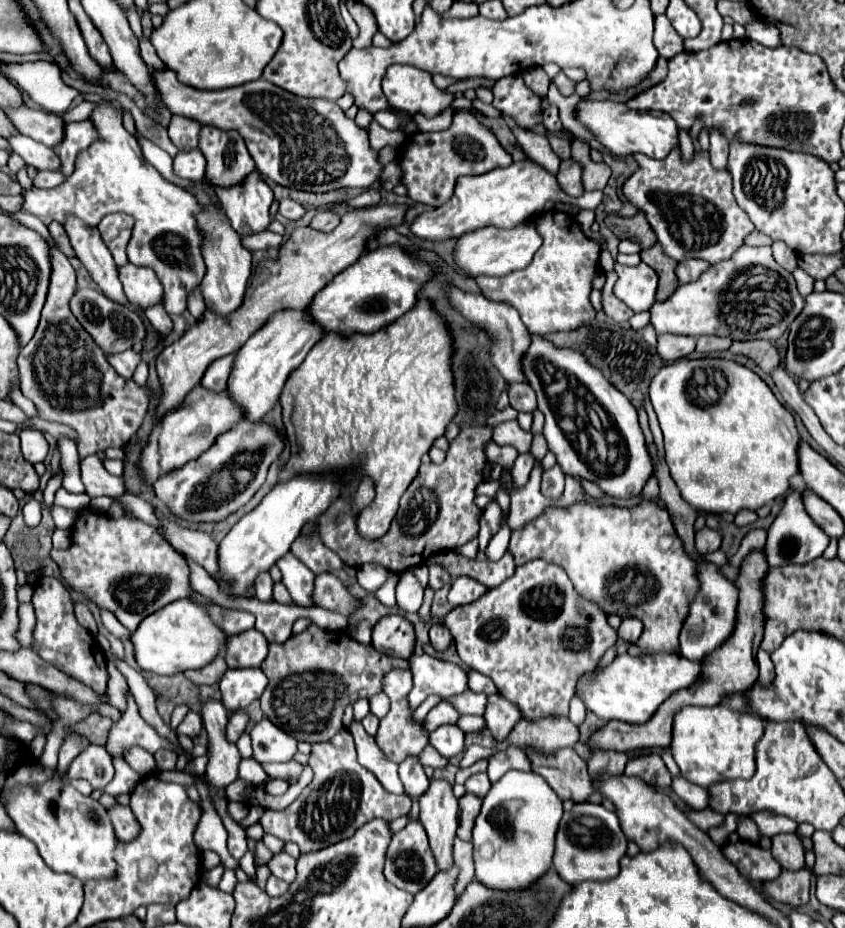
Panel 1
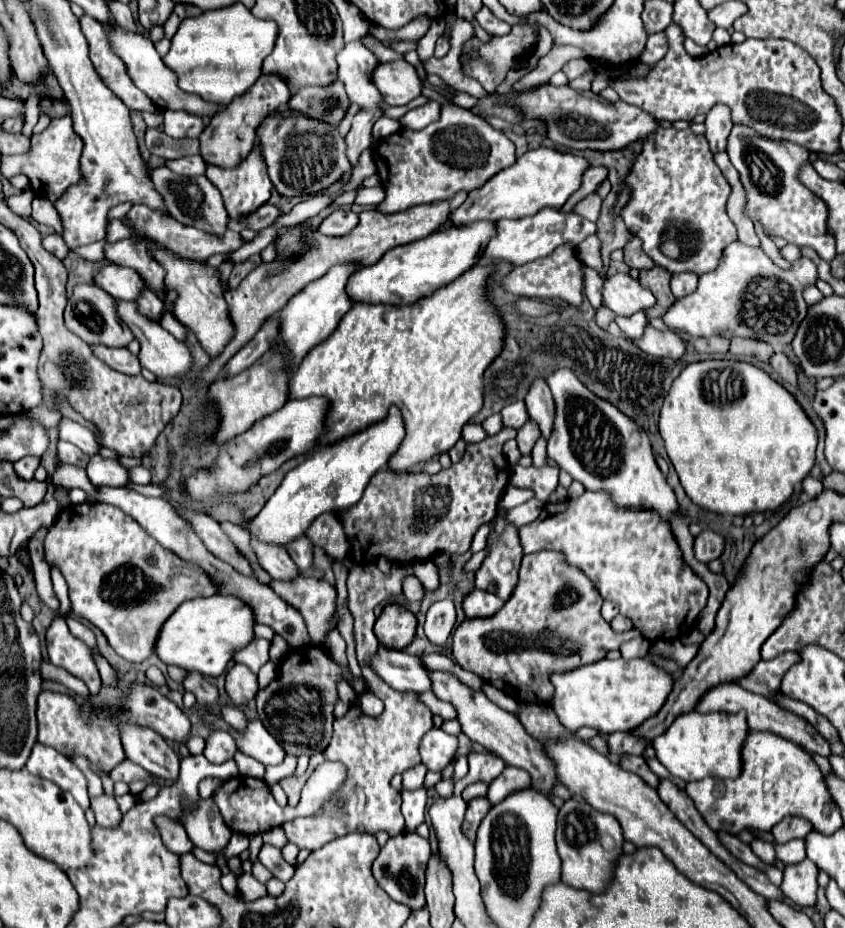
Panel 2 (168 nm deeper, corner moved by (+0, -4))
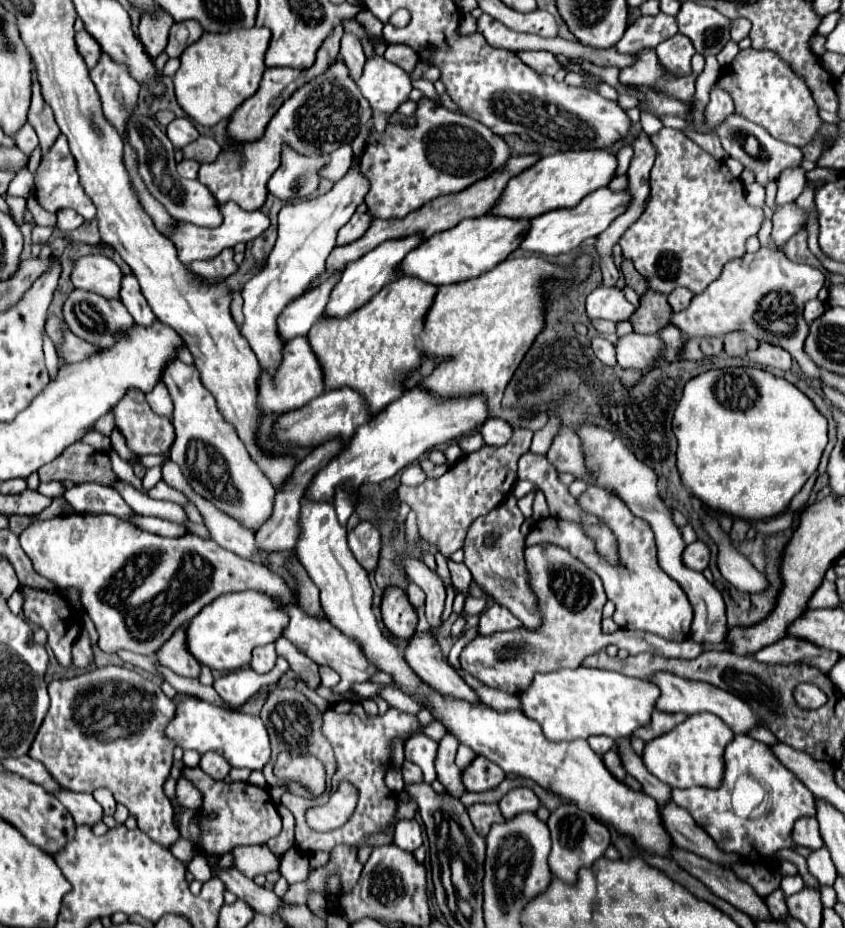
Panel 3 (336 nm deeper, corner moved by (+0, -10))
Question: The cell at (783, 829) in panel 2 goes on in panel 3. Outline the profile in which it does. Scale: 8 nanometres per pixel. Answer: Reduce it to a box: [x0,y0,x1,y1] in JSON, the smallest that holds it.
[792,816,824,850]

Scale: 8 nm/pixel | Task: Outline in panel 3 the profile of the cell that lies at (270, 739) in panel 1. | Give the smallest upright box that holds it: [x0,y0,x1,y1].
[164,696,270,770]

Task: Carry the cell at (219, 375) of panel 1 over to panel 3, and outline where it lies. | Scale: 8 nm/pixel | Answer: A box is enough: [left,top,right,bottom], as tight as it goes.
[278,272,342,340]

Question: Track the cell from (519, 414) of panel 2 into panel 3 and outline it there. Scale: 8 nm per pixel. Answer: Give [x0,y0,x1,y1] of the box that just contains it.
[480,418,510,446]

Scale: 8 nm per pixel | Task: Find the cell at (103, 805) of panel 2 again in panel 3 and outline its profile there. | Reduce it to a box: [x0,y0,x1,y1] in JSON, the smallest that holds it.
[52,790,102,826]

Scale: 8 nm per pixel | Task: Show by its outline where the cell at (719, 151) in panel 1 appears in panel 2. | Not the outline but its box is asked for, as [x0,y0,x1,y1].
[706,104,732,154]

